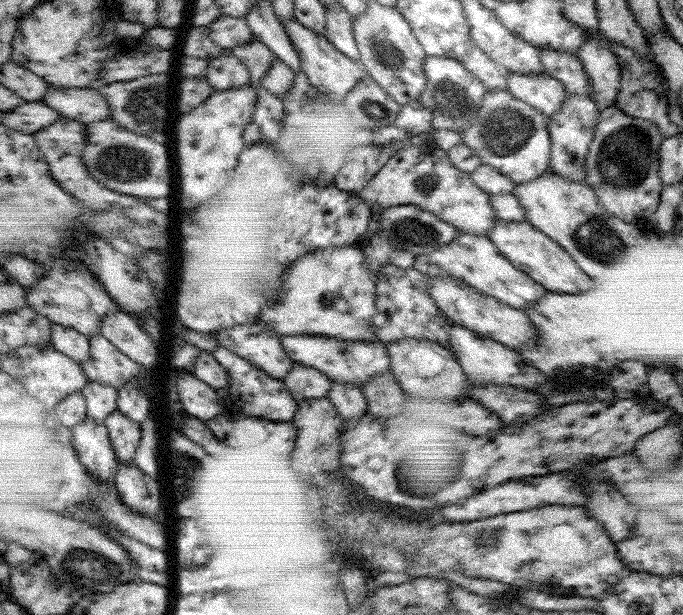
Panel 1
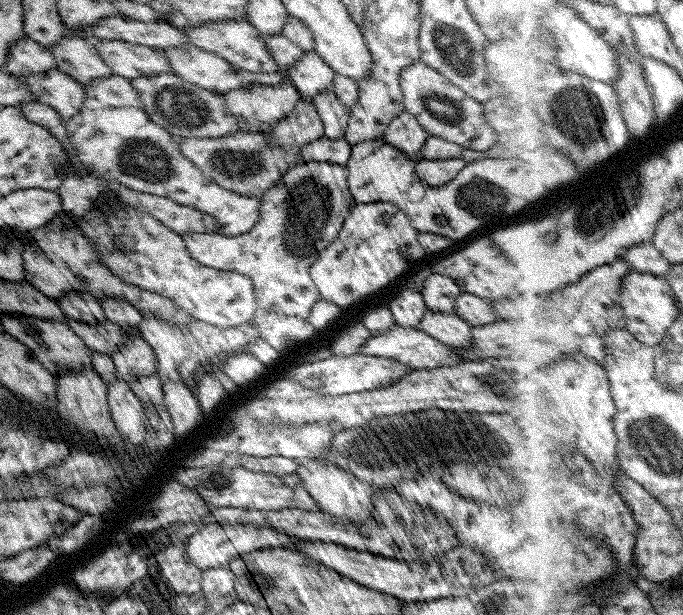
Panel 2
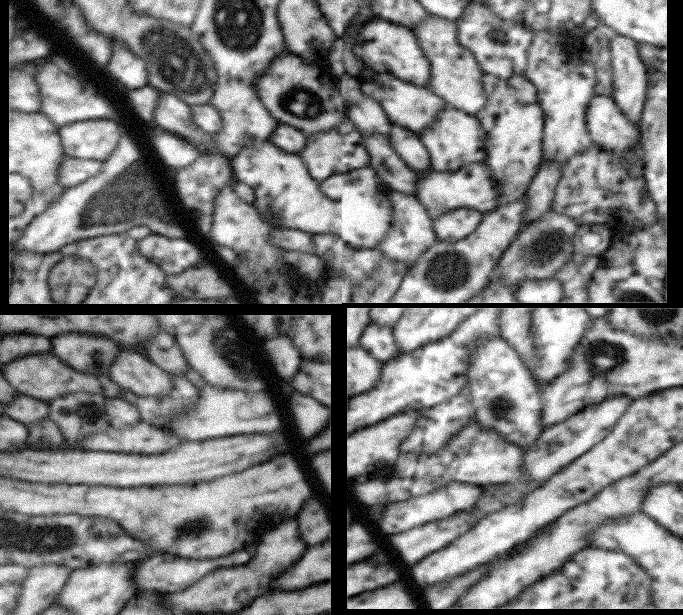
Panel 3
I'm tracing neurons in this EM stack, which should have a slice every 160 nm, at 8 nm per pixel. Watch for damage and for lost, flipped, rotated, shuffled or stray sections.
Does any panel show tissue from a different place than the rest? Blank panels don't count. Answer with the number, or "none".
none

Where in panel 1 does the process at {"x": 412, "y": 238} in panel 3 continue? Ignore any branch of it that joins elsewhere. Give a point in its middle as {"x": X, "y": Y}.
{"x": 477, "y": 263}

